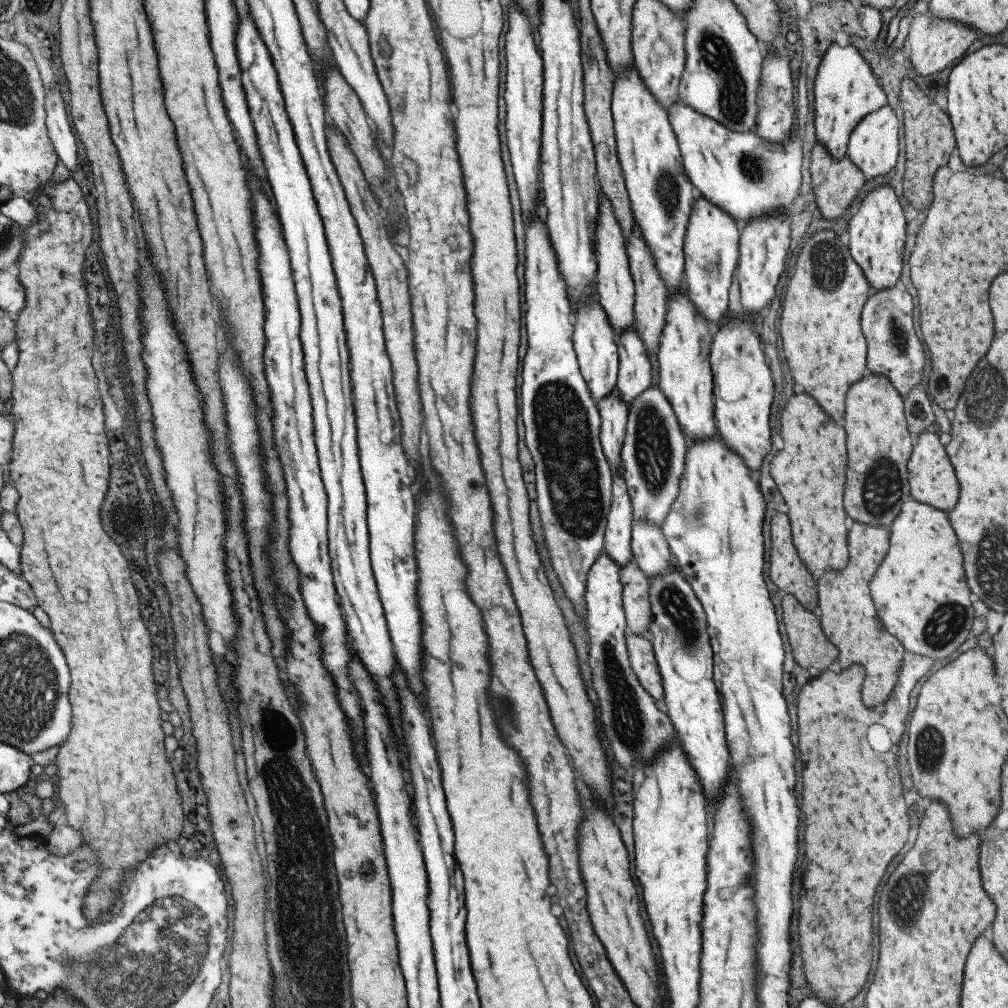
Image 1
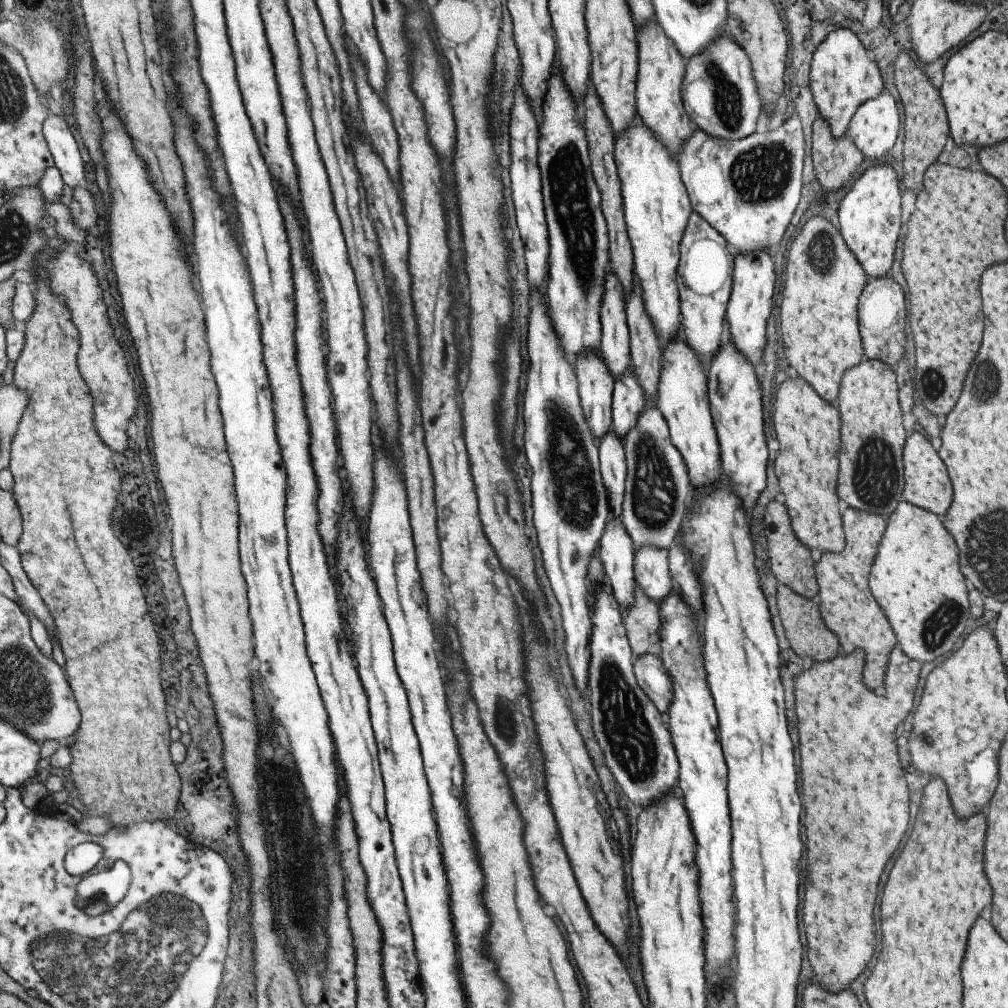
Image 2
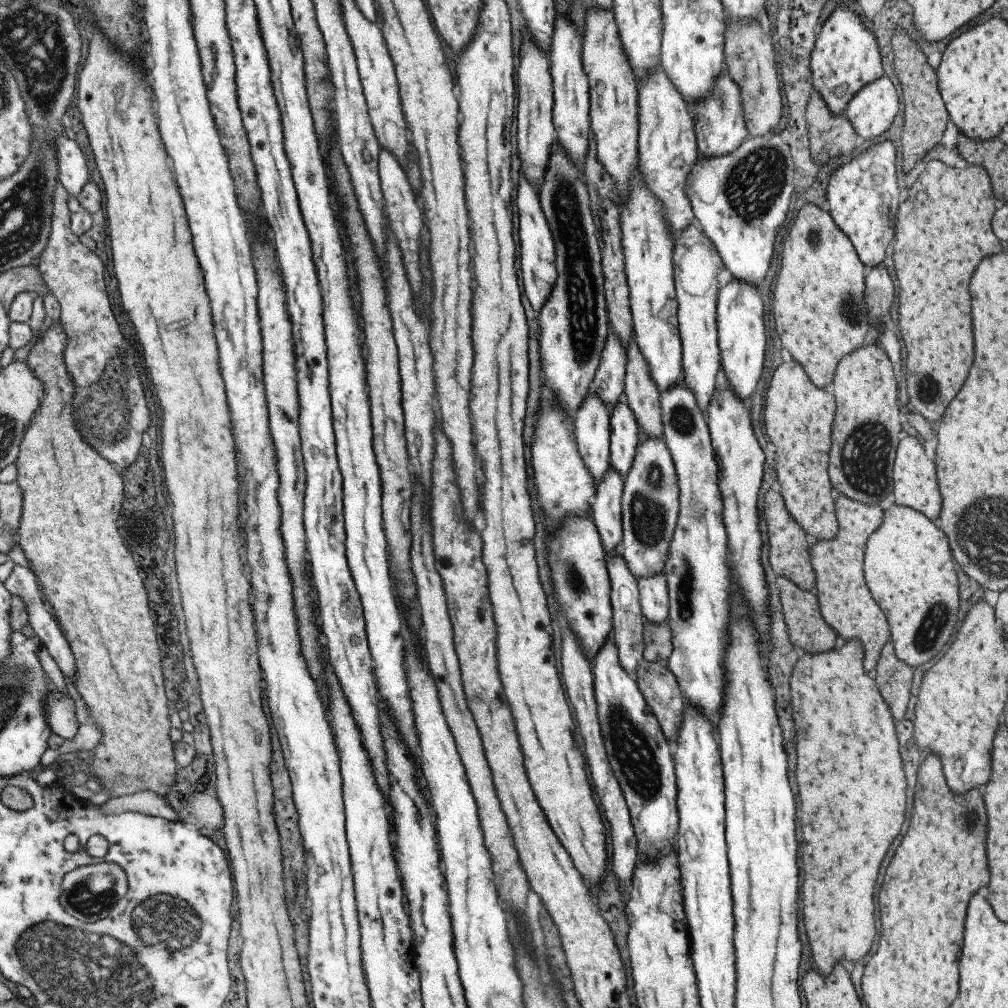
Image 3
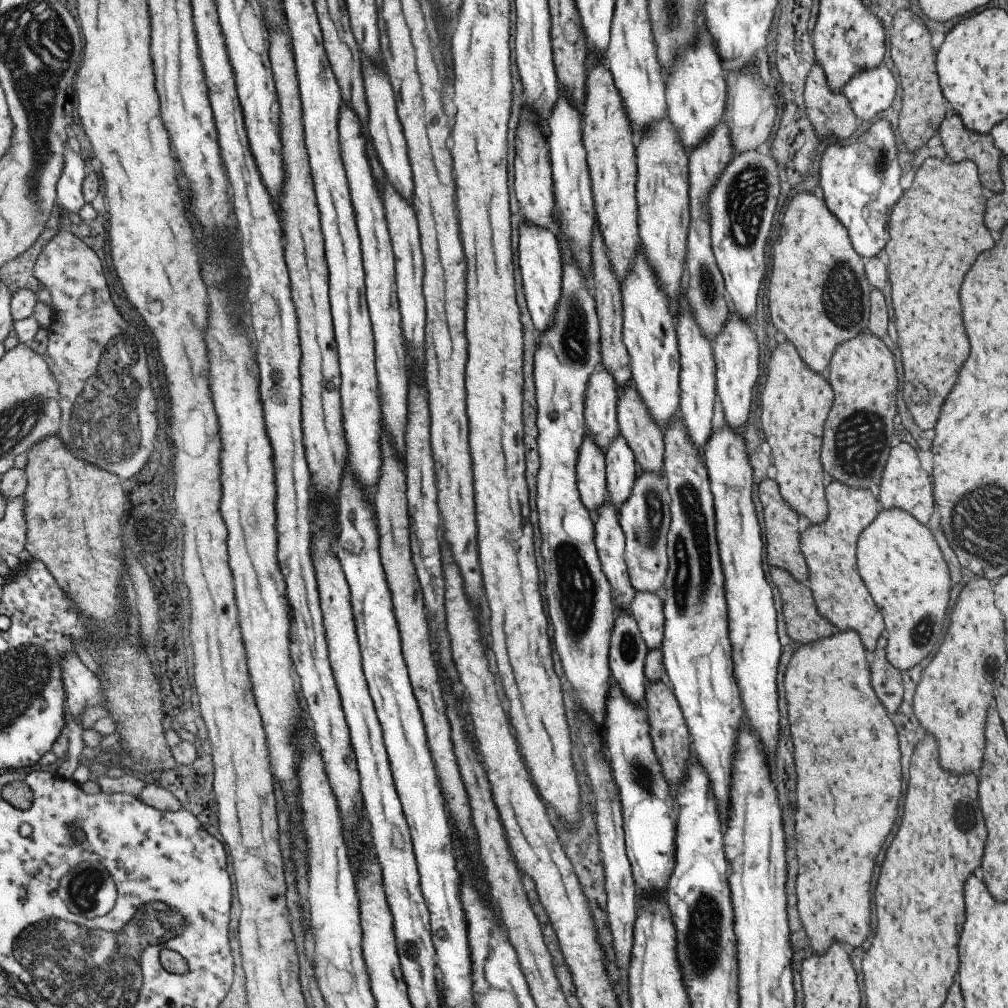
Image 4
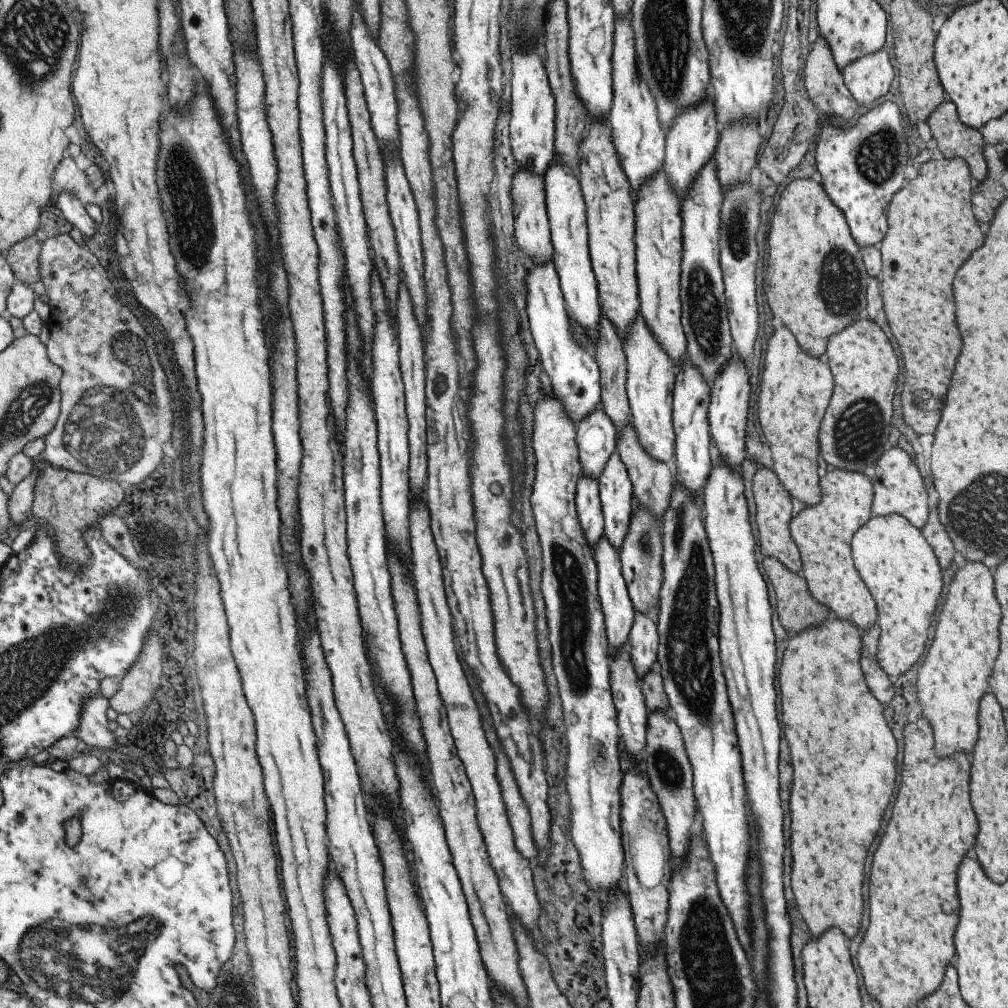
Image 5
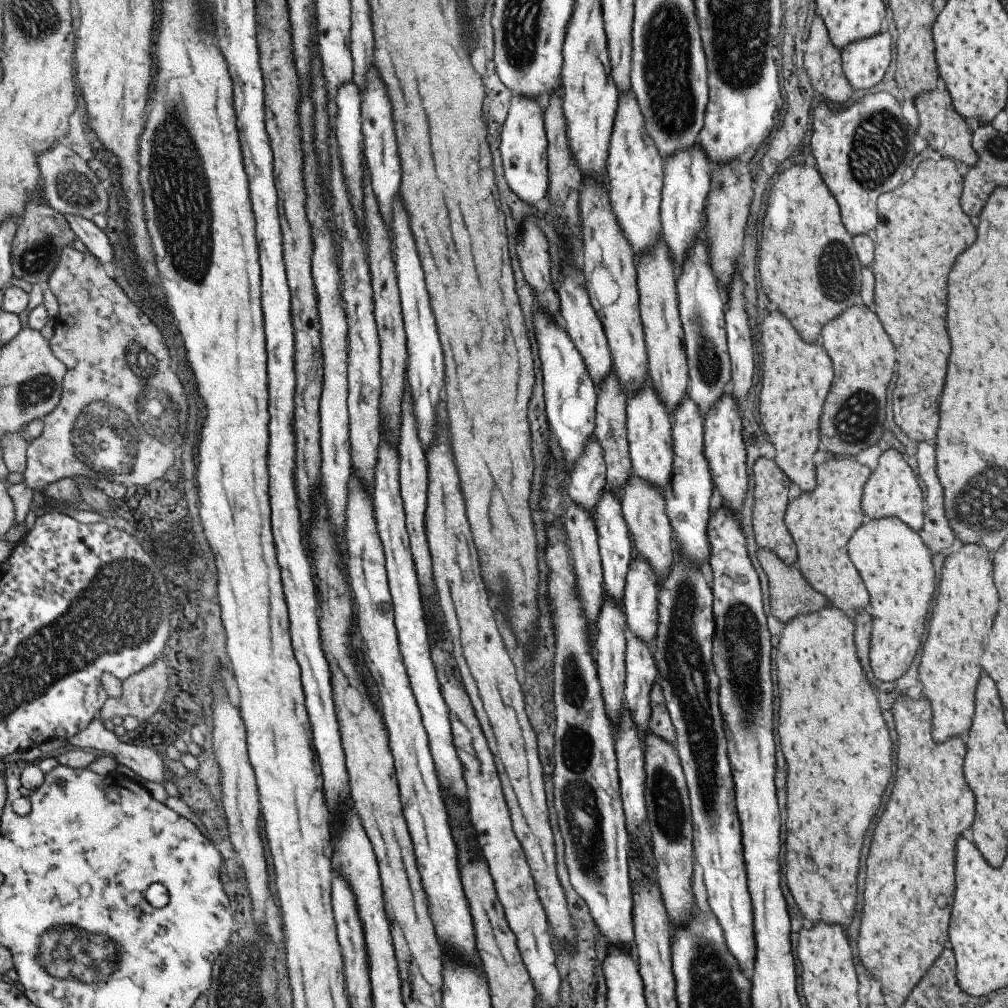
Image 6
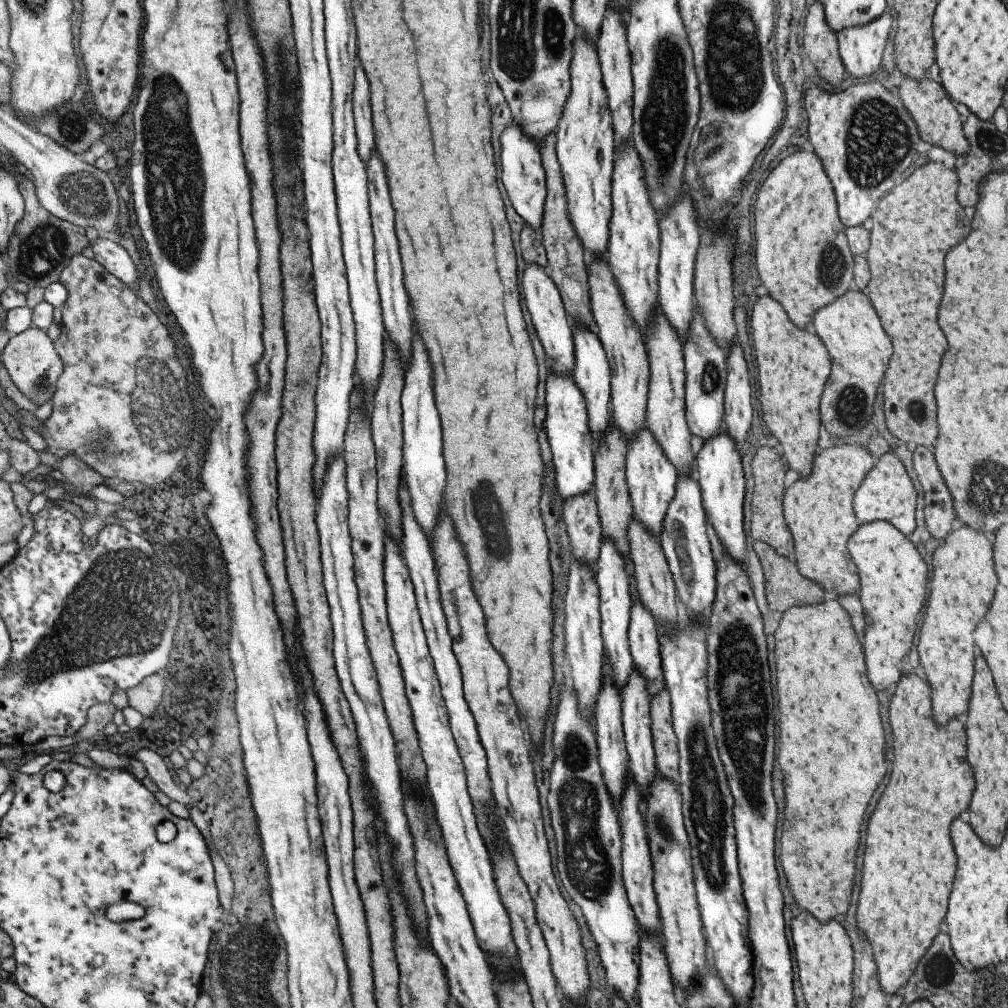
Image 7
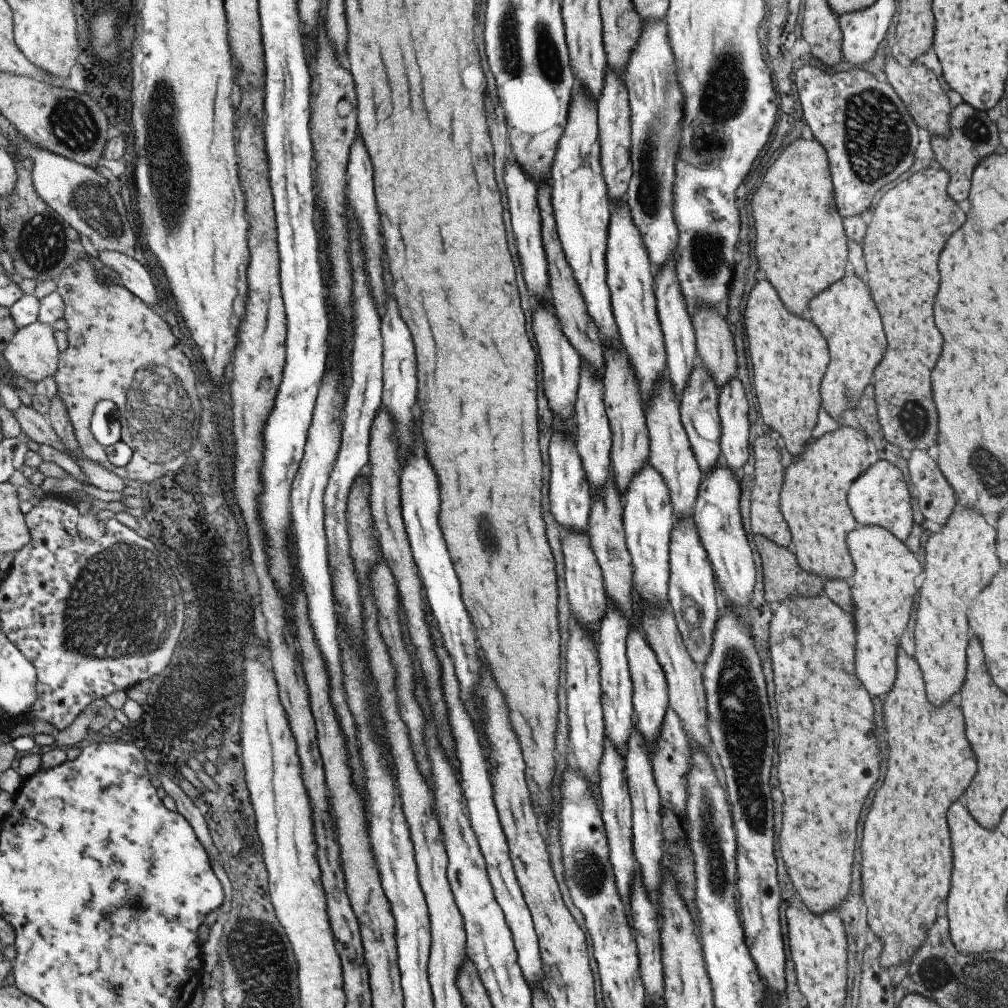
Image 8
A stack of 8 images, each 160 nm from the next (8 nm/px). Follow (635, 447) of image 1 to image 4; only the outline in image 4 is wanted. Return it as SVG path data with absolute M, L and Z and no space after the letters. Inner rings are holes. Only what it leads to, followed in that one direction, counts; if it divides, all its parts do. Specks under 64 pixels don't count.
M643 471L634 478L631 492L618 508L618 523L624 534L624 561L635 591L655 593L664 581L668 560L666 534L670 523L670 496L663 473Z

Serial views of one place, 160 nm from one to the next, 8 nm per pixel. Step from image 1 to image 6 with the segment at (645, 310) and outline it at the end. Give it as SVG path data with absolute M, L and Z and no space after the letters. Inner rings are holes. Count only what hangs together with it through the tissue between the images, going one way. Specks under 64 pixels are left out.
M630 474L628 479L624 482L624 487L619 490L619 497L623 520L626 522L630 534L633 552L637 555L643 555L645 560L648 560L649 566L656 572L658 582L661 584L671 566L672 552L674 549L672 528L667 518L662 490L649 484L649 481L643 480L637 475Z

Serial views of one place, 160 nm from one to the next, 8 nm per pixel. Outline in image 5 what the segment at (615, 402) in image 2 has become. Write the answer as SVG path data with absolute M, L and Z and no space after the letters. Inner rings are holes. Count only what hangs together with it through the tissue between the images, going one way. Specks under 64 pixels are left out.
M615 450L598 476L598 495L603 515L603 536L618 550L633 509L632 484Z

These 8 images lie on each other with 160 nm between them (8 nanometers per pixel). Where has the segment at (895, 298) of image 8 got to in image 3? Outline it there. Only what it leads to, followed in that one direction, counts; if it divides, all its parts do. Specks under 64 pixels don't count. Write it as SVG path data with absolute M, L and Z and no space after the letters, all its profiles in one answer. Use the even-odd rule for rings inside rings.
M930 160L925 163L925 168L923 168L923 171L917 176L913 185L908 190L907 199L898 204L898 210L895 215L895 244L893 244L892 259L897 284L899 284L897 296L897 314L899 314L899 320L897 327L901 332L901 338L907 350L907 358L905 358L906 393L908 394L908 401L911 408L917 411L930 424L941 418L943 410L951 402L951 398L957 394L957 390L961 388L961 384L963 384L963 380L967 376L967 370L971 366L973 338L971 338L971 316L969 316L969 292L967 292L967 284L969 284L969 278L971 278L971 274L973 274L973 270L975 270L975 266L979 264L981 258L1001 252L999 240L995 238L995 234L991 232L991 226L989 226L993 212L995 212L995 200L990 185L990 178L983 170L983 167L963 163L950 167L938 160Z

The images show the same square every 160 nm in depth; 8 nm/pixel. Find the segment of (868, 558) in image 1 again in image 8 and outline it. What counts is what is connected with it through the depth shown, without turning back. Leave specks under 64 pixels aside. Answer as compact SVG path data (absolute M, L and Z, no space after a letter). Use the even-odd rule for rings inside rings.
M839 426L835 432L807 442L797 460L784 470L778 501L790 532L790 549L801 570L824 580L849 581L853 576L854 564L846 547L846 536L857 523L846 496L851 483L869 468L867 452L863 430Z

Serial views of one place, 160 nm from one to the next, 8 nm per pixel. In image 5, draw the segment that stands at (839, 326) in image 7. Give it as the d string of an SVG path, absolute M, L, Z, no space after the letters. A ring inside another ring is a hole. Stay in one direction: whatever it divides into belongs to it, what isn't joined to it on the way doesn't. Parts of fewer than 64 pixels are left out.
M868 318L831 335L825 356L833 374L833 396L818 428L818 453L833 469L861 473L889 447L891 398L897 386L897 358L885 334Z

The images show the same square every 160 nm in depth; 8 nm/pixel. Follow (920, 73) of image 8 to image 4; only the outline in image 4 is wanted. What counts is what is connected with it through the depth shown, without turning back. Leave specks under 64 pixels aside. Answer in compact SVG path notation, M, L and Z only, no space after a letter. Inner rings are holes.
M955 114L941 121L937 133L946 156L953 163L974 162L981 186L993 193L1001 192L1000 160L1003 154L994 147L989 134L967 130Z

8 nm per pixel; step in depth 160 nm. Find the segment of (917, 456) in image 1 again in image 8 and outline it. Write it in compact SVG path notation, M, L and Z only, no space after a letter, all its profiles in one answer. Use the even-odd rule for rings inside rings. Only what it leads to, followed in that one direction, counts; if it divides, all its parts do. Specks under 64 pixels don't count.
M878 459L873 465L869 465L869 468L851 483L846 501L857 525L880 526L901 542L907 538L912 523L909 490L901 471L894 464Z

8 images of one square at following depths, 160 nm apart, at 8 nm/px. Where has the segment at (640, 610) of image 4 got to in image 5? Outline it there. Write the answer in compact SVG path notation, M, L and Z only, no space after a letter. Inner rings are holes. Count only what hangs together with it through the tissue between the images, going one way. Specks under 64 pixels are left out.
M634 611L634 619L628 632L629 658L632 660L638 680L656 660L658 634L656 624L645 613Z

